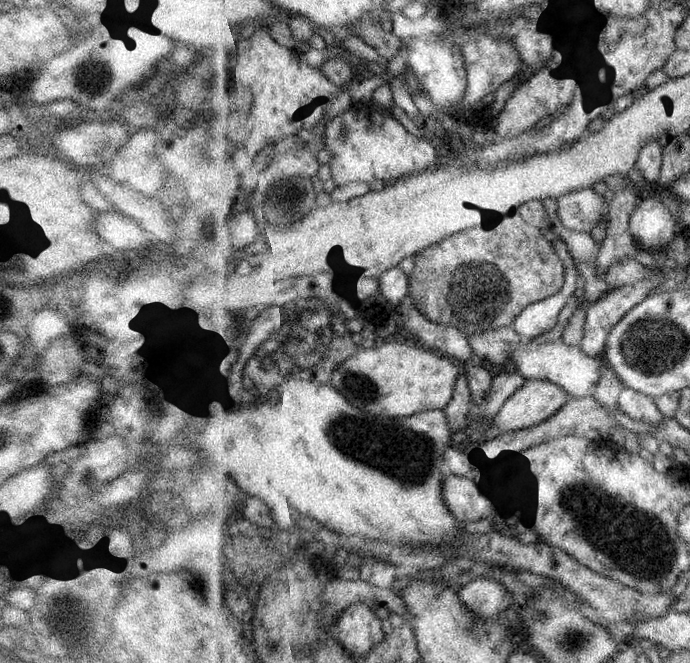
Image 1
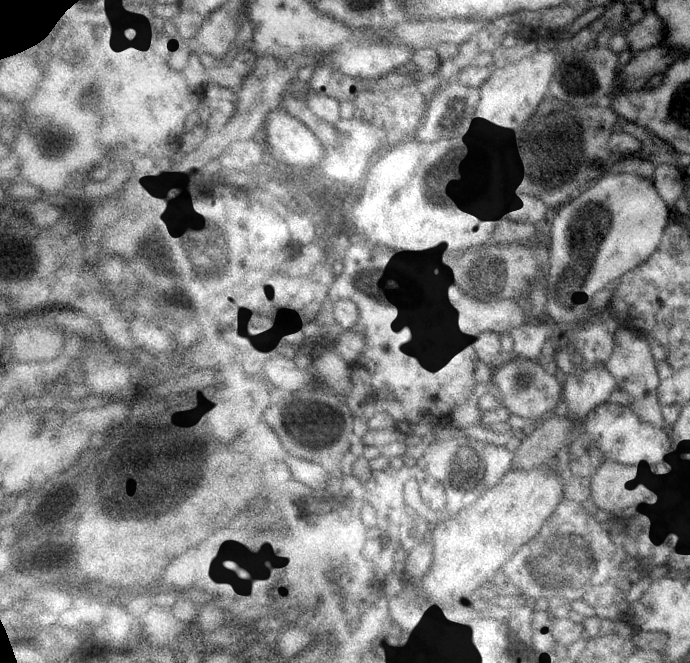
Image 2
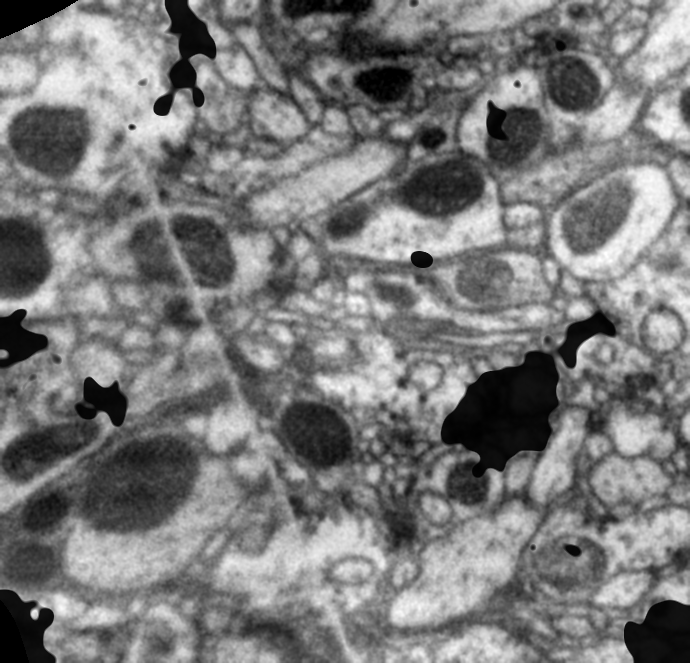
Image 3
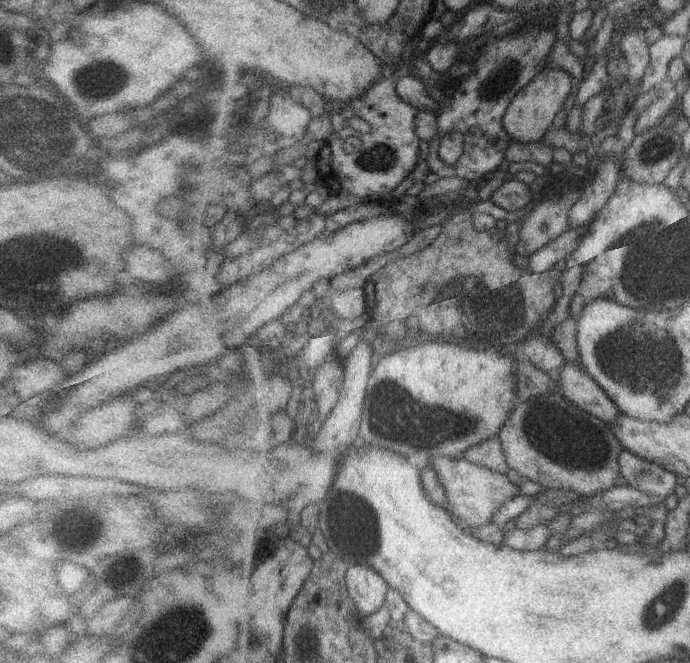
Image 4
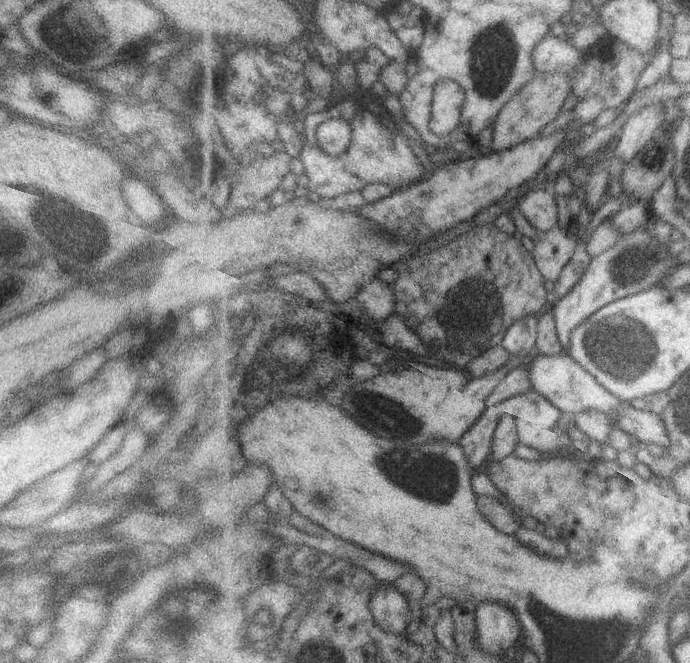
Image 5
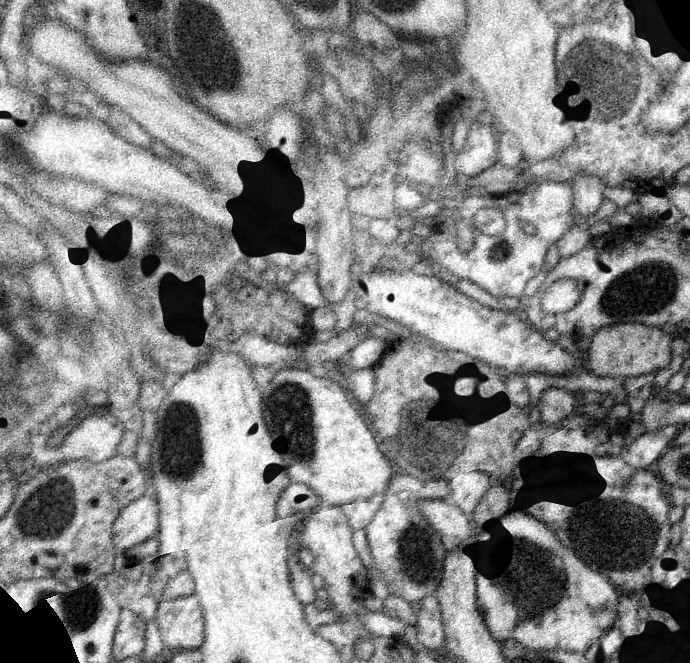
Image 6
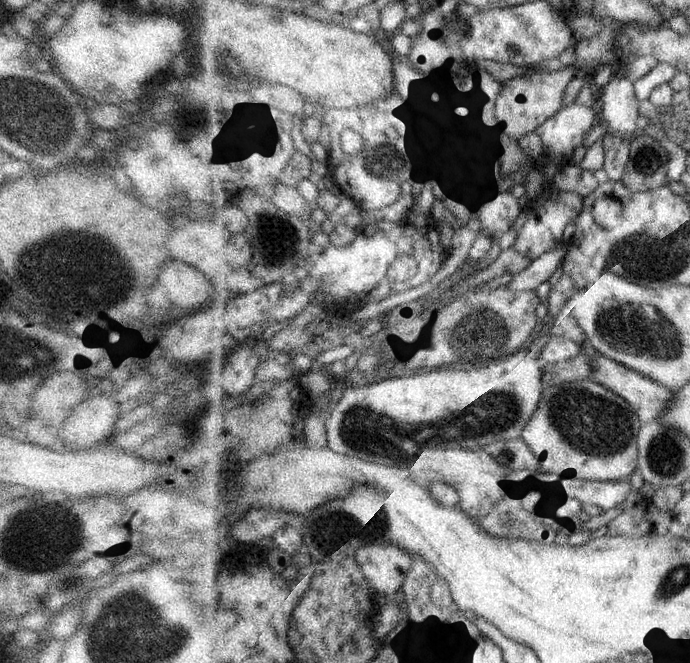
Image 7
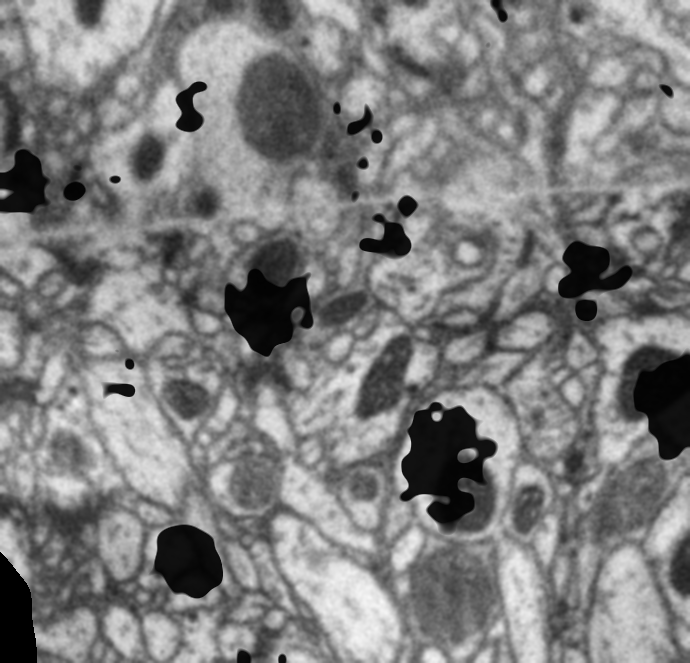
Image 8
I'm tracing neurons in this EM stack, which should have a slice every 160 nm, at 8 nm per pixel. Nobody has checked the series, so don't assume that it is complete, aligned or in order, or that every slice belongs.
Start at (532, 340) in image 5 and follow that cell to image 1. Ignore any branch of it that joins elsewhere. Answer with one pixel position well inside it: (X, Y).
(540, 318)

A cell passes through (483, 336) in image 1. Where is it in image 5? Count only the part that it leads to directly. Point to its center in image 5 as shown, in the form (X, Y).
(495, 358)

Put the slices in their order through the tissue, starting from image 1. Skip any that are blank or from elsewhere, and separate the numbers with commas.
1, 5, 6, 4, 7, 3, 2, 8

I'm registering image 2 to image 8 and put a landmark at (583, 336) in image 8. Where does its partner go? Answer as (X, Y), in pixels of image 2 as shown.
(291, 102)

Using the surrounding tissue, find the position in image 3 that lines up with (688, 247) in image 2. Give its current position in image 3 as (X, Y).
(688, 249)

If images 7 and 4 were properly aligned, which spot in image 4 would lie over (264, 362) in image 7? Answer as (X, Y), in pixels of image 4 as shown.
(297, 349)

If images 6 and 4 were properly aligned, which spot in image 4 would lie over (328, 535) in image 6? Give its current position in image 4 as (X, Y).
(483, 487)

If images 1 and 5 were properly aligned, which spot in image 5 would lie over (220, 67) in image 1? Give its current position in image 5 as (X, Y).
(208, 44)

